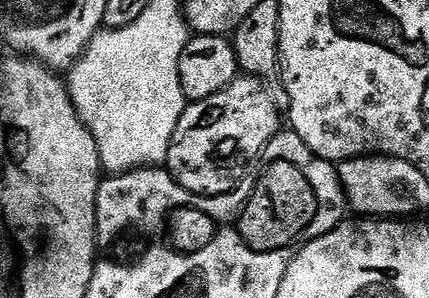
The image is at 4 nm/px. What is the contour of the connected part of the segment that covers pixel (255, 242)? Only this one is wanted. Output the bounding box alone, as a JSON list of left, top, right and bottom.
[238,158,316,251]

